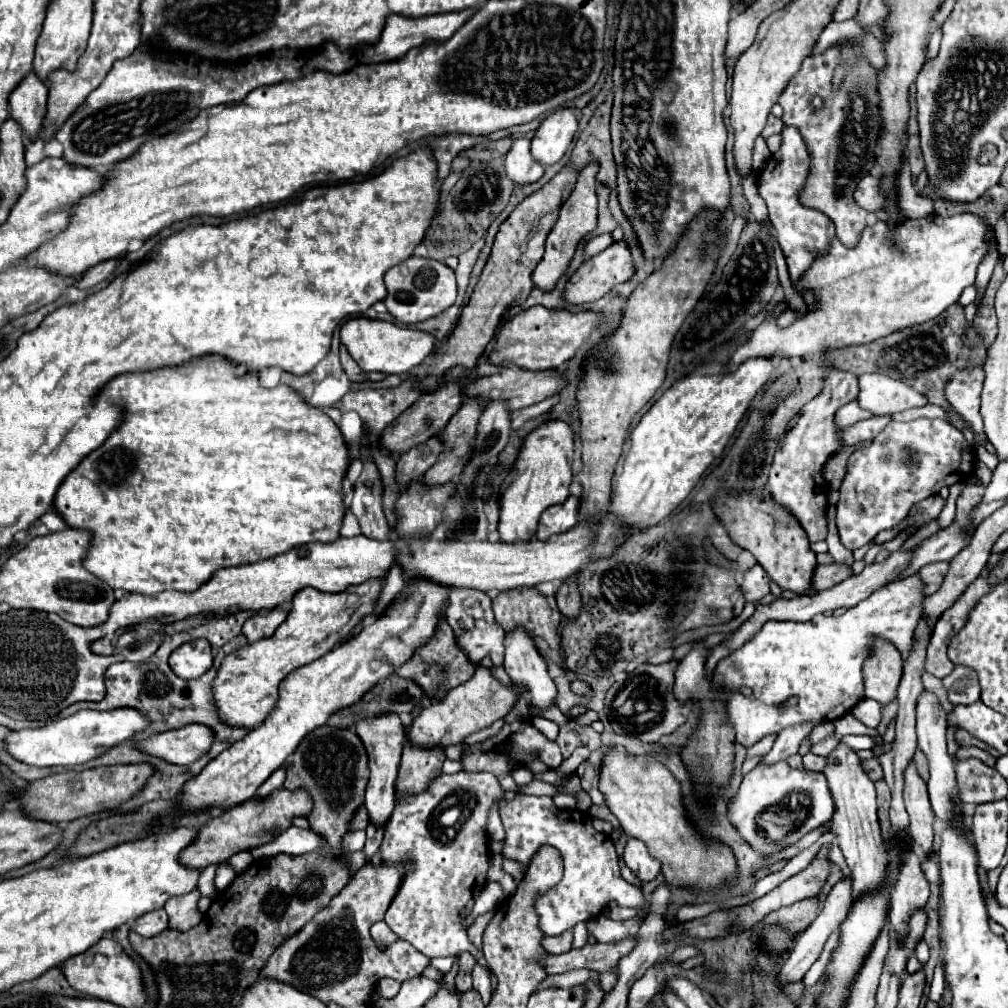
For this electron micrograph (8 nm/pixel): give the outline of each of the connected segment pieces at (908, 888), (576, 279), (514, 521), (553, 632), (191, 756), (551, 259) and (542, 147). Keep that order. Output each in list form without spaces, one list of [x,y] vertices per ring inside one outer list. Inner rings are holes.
[[[910,851],[910,859],[906,859],[906,867],[902,867],[902,875],[890,903],[890,925],[896,925],[898,931],[902,931],[902,919],[906,919],[910,911],[924,907],[928,895],[928,881],[920,869],[920,859]]]
[[[616,241],[614,245],[610,245],[606,251],[586,259],[580,269],[570,277],[568,285],[566,285],[566,301],[570,305],[582,305],[582,303],[590,303],[590,301],[596,301],[600,299],[602,295],[606,295],[614,285],[620,285],[628,279],[632,279],[634,275],[634,261],[632,261],[632,251],[628,247],[626,241]]]
[[[548,421],[546,425],[534,429],[516,459],[510,477],[504,481],[504,491],[500,497],[500,541],[516,543],[530,541],[536,535],[540,515],[568,497],[568,487],[572,481],[572,461],[574,461],[574,435],[564,421]]]
[[[512,589],[502,591],[494,601],[494,617],[502,625],[504,631],[514,631],[516,627],[524,627],[528,635],[534,639],[534,645],[538,647],[540,655],[548,661],[554,661],[558,667],[564,667],[564,649],[562,649],[562,637],[556,629],[556,623],[552,619],[552,609],[542,593],[536,589]]]
[[[186,725],[174,731],[164,731],[148,737],[142,749],[150,755],[158,755],[168,763],[190,765],[200,759],[214,743],[214,731],[206,725]]]
[[[588,165],[580,171],[578,175],[578,183],[572,191],[572,195],[566,199],[566,203],[562,205],[560,209],[560,217],[556,221],[556,225],[552,227],[548,239],[546,239],[546,253],[542,257],[542,261],[536,265],[534,273],[532,273],[532,281],[538,289],[550,293],[554,291],[558,279],[566,273],[574,253],[576,253],[576,247],[578,243],[582,241],[582,237],[586,237],[590,231],[596,229],[596,223],[598,223],[598,201],[596,201],[596,191],[594,191],[594,183],[596,183],[596,171],[598,167],[596,165]]]
[[[560,109],[548,115],[532,137],[532,157],[542,165],[550,167],[558,163],[568,151],[578,129],[578,117],[574,109]]]

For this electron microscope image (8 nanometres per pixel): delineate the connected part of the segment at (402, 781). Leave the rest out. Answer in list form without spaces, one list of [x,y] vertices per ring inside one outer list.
[[[406,743],[396,779],[396,797],[402,799],[426,791],[426,787],[440,775],[444,759],[444,749],[410,747],[410,743]]]

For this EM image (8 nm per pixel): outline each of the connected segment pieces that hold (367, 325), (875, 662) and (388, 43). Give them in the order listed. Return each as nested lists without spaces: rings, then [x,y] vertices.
[[[368,317],[348,319],[340,329],[340,339],[348,347],[354,361],[364,371],[382,371],[382,373],[396,373],[396,375],[408,371],[414,365],[420,365],[434,351],[434,341],[436,341],[434,335],[430,333],[398,327],[394,323],[368,319]]]
[[[872,637],[872,651],[870,657],[864,661],[862,667],[866,697],[888,703],[896,697],[898,679],[902,677],[902,655],[898,649],[880,637]]]
[[[464,9],[464,11],[452,11],[452,13],[438,13],[438,15],[428,15],[428,17],[402,17],[402,15],[390,15],[386,19],[386,27],[380,35],[380,39],[368,47],[360,49],[360,63],[382,63],[382,61],[392,61],[392,59],[400,59],[406,51],[410,51],[412,47],[418,47],[426,41],[446,41],[450,39],[450,35],[454,35],[454,31],[466,23],[466,19],[470,19],[470,15],[474,13],[474,9]]]

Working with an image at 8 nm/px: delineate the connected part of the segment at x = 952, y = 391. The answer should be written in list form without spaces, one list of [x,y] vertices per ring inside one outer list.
[[[982,369],[962,371],[962,375],[958,375],[958,379],[950,379],[950,387],[946,387],[946,399],[950,399],[952,407],[966,421],[970,421],[978,445],[982,445],[982,441],[986,439],[984,427],[982,427],[982,417],[978,413],[982,379],[984,379]]]

